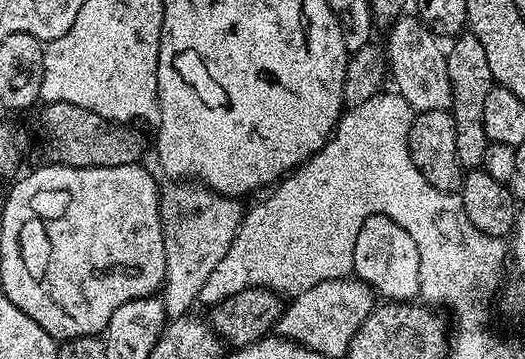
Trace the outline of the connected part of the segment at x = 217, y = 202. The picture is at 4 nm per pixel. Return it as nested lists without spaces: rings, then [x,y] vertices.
[[[188,179],[168,183],[159,198],[160,226],[164,232],[162,300],[169,318],[183,317],[192,304],[200,301],[200,292],[206,279],[210,279],[210,271],[214,271],[222,255],[230,251],[230,243],[240,229],[241,202]]]

